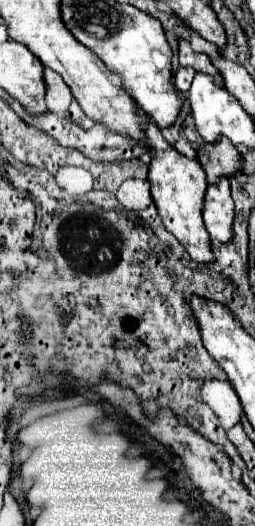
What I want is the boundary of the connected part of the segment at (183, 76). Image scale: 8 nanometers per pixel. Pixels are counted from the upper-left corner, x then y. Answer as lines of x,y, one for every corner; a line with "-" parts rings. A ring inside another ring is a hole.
180,67
178,73
174,75
174,85
176,85
176,89
178,89
180,93
186,93
186,91
190,89
190,83
192,83
194,75
196,75
194,69
190,69
190,67

